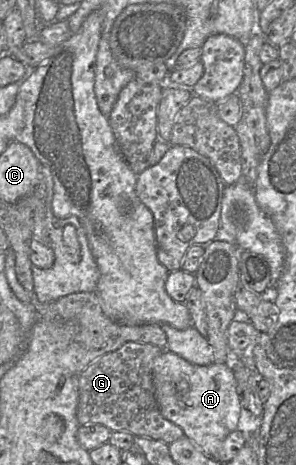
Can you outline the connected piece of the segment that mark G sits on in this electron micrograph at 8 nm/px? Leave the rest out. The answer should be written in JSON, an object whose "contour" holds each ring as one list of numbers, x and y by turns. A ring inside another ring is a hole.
{"contour":[[129,342,88,365,78,377,79,424,101,424,112,432,125,431,167,444,181,438,183,430,162,416,155,398,153,363,163,351,155,345]]}

